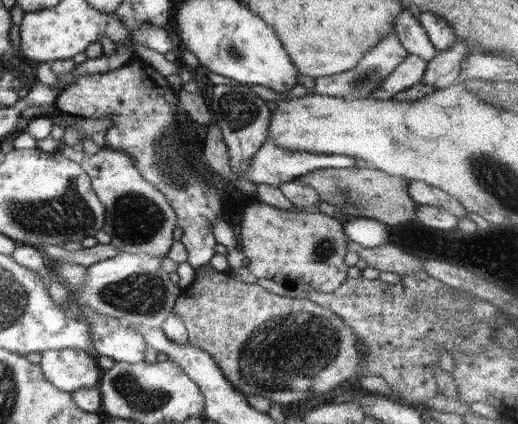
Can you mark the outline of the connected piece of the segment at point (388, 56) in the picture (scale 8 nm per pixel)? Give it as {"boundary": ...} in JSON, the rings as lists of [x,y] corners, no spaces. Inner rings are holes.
{"boundary":[[[393,32],[387,34],[376,44],[376,48],[372,48],[370,52],[366,52],[361,57],[360,62],[355,67],[347,71],[336,73],[332,76],[323,76],[315,78],[315,94],[322,96],[334,96],[346,100],[373,98],[373,90],[393,71],[396,67],[408,57],[408,51],[402,47],[398,36]]]}

